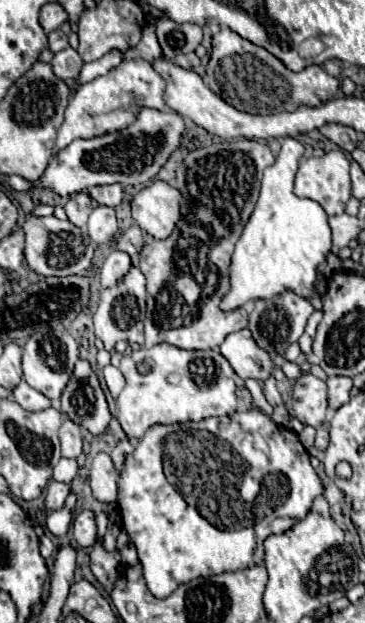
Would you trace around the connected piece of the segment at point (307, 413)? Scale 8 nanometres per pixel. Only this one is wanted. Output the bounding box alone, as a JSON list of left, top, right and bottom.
[293,373,327,427]

